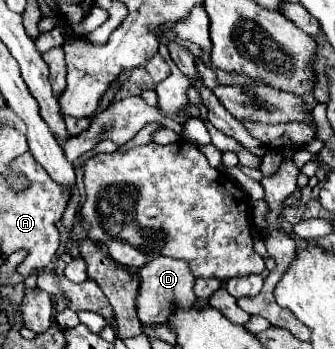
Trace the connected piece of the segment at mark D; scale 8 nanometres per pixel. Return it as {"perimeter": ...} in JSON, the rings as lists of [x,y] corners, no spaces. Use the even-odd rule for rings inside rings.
{"perimeter":[[[157,256],[155,260],[147,262],[139,270],[139,294],[137,294],[137,314],[143,324],[165,324],[167,316],[171,312],[171,306],[185,306],[191,308],[197,300],[193,288],[197,282],[197,276],[191,272],[187,260],[171,258],[171,256]]]}

